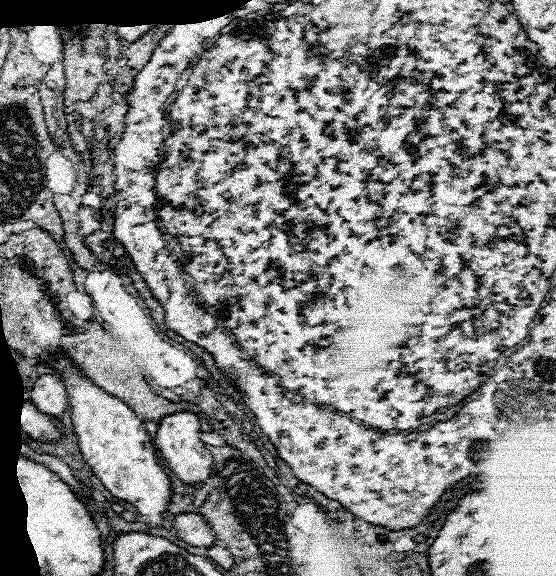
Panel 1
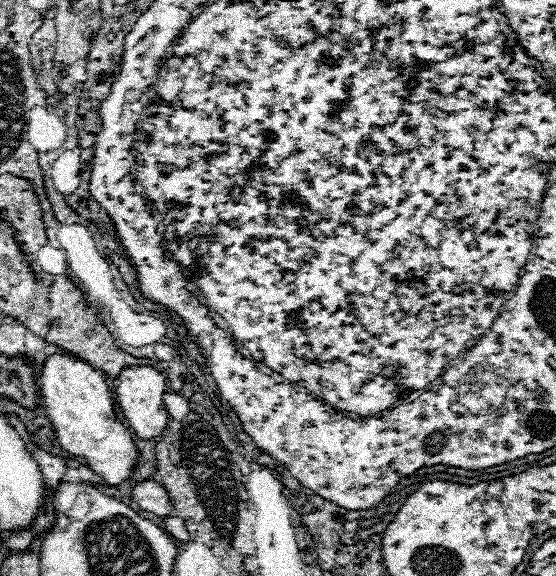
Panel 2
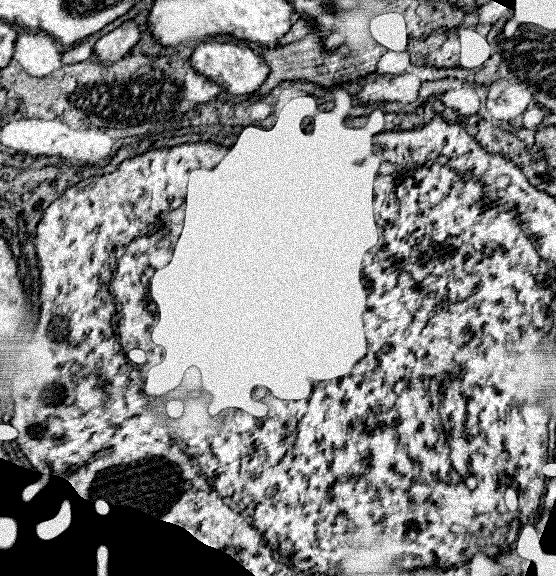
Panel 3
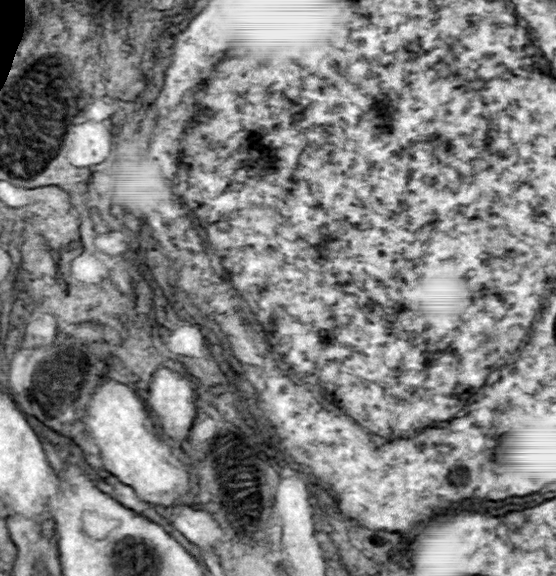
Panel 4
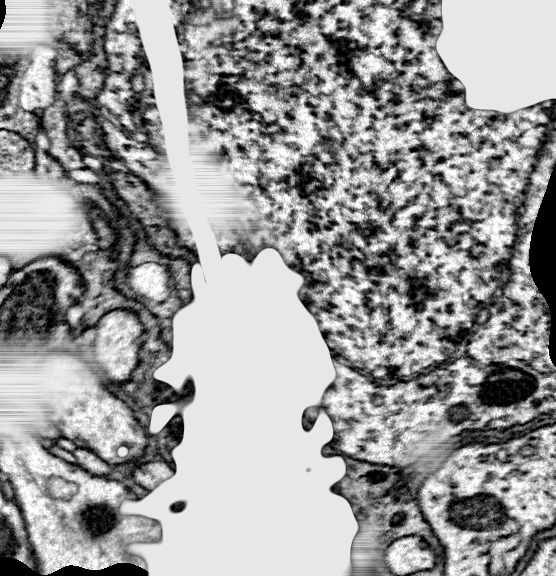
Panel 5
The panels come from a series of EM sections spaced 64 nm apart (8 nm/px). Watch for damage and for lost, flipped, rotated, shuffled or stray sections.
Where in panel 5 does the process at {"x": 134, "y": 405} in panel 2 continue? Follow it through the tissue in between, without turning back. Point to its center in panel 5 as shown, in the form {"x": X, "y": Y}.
{"x": 118, "y": 343}

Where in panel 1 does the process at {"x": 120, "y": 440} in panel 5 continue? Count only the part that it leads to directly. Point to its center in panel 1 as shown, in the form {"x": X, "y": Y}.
{"x": 116, "y": 445}

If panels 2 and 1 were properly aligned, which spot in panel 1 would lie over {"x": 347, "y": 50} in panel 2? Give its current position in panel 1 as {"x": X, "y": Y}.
{"x": 361, "y": 71}

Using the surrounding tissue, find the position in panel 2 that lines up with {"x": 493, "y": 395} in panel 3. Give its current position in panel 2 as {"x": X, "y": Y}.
{"x": 330, "y": 20}

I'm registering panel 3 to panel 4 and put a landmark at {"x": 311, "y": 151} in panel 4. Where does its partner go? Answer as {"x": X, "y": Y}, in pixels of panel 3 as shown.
{"x": 418, "y": 298}

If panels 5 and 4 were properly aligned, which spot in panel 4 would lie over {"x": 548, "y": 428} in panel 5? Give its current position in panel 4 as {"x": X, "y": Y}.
{"x": 548, "y": 503}

